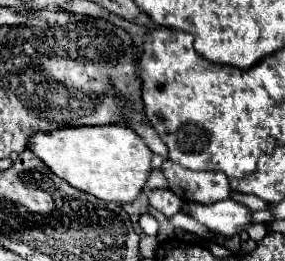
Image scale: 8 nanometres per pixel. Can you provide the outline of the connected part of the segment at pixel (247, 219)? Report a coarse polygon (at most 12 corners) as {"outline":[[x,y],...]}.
{"outline":[[233,199],[213,205],[187,203],[209,231],[233,237],[245,231],[253,241],[267,235],[251,221],[251,209]]}

